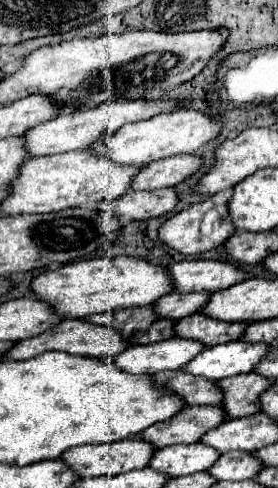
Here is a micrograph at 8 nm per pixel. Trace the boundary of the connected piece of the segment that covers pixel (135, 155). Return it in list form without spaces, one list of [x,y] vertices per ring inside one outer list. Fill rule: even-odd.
[[[176,110],[168,114],[158,114],[158,118],[134,122],[128,126],[122,126],[116,134],[112,136],[102,136],[98,142],[94,142],[90,148],[94,148],[96,154],[108,156],[114,162],[120,164],[134,164],[134,166],[144,166],[168,156],[178,156],[178,154],[188,154],[200,150],[206,142],[214,140],[222,130],[222,124],[214,120],[212,116],[198,112],[198,110]]]

